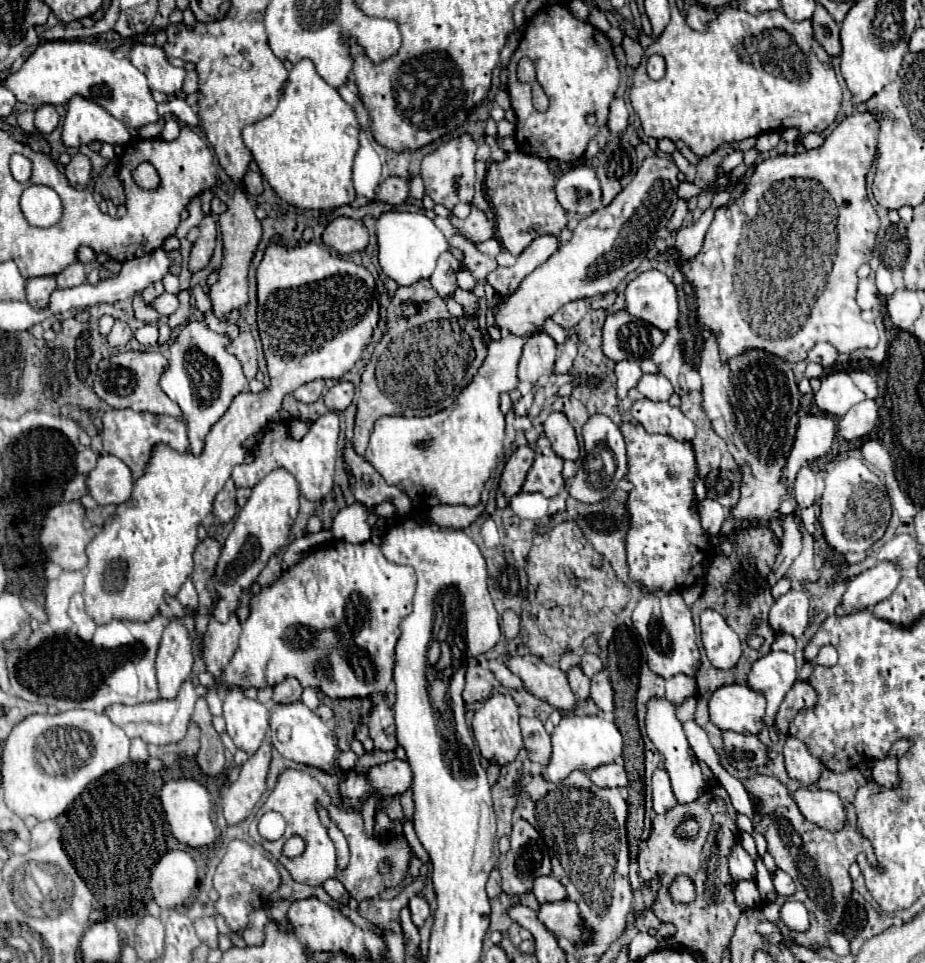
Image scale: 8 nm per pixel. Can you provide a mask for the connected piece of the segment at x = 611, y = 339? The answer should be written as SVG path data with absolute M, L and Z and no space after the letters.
M627 310L609 314L603 326L603 354L611 360L641 362L651 358L665 334L653 324L631 316Z

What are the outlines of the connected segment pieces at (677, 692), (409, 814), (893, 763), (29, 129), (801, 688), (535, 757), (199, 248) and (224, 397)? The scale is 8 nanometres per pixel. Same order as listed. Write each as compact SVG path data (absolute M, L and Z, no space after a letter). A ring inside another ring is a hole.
M677 674L677 676L669 678L665 684L667 684L665 696L669 696L669 700L673 700L677 704L681 704L687 696L693 696L697 692L695 678L687 676L687 674Z
M411 788L401 794L401 806L403 806L405 818L407 818L409 822L413 822L413 792L411 792Z
M887 756L883 760L873 762L873 780L885 788L897 788L899 786L899 774L897 774L897 758Z
M27 111L17 116L17 123L28 134L37 133L34 126L34 111Z
M797 682L785 696L777 718L775 718L775 726L779 728L779 732L787 734L789 730L789 722L793 720L793 716L801 710L801 708L809 708L811 704L817 704L817 694L813 692L809 682Z
M521 716L519 724L521 724L525 748L529 752L529 760L539 766L545 766L551 756L551 738L549 738L547 730L543 728L543 722L537 718Z
M203 216L201 224L199 224L199 238L197 242L193 244L193 250L191 250L191 256L189 256L189 272L195 274L199 270L203 270L211 256L213 256L213 250L215 250L215 242L217 242L217 222L213 220L213 216Z
M191 320L187 326L181 328L175 342L169 344L169 368L161 376L161 388L183 410L191 452L195 456L203 452L205 436L209 434L211 426L225 414L231 400L249 386L249 380L241 370L241 362L225 350L227 342L227 336L215 334L207 328L205 322ZM195 358L207 358L211 360L211 364L199 364L195 362Z

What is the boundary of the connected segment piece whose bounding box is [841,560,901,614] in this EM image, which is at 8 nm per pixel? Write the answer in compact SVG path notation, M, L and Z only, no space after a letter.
M883 560L877 566L857 574L843 596L841 608L845 614L855 612L857 608L869 608L881 602L885 596L891 596L901 580L901 568L897 562Z

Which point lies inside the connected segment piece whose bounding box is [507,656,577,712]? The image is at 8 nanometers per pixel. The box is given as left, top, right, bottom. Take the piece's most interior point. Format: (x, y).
(549, 683)

